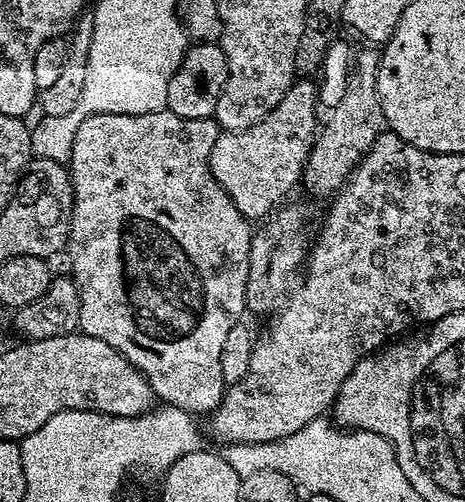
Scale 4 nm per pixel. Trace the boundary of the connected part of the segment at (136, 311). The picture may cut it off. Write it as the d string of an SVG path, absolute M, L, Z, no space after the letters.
M158 109L152 113L145 115L113 115L106 113L105 115L89 115L89 119L85 119L81 123L81 127L77 128L77 133L73 138L72 153L69 160L69 172L71 174L71 191L75 194L75 202L73 203L73 211L71 212L71 233L67 236L66 252L71 253L71 270L70 276L73 278L76 289L80 295L80 317L78 328L82 332L93 335L93 339L101 339L105 343L109 343L109 347L113 347L113 351L117 351L121 355L125 355L125 359L129 359L129 363L133 363L133 367L137 367L137 371L143 373L143 377L149 383L151 390L155 392L156 398L164 405L172 405L178 409L183 409L186 413L192 415L209 415L221 403L225 392L225 384L221 375L221 347L224 346L226 337L231 327L235 325L235 313L239 313L249 304L247 296L247 276L249 275L249 267L251 266L251 239L253 236L252 222L248 221L245 215L241 215L241 211L237 211L237 207L233 207L231 196L221 187L221 183L217 183L217 179L213 179L211 174L211 164L209 163L209 155L213 151L213 143L217 143L221 130L214 117L206 117L205 119L181 119L181 115L173 115L168 109Z

